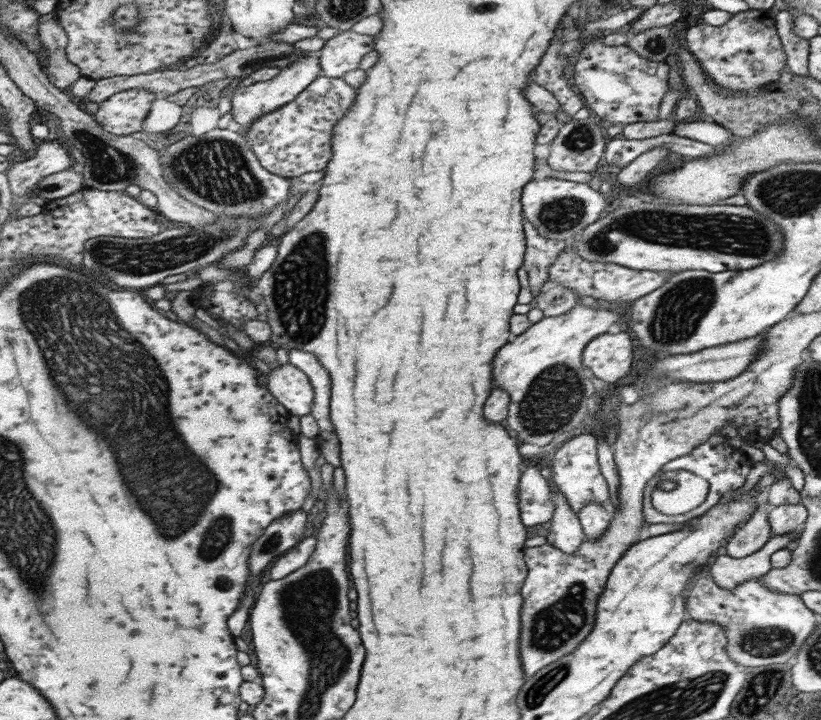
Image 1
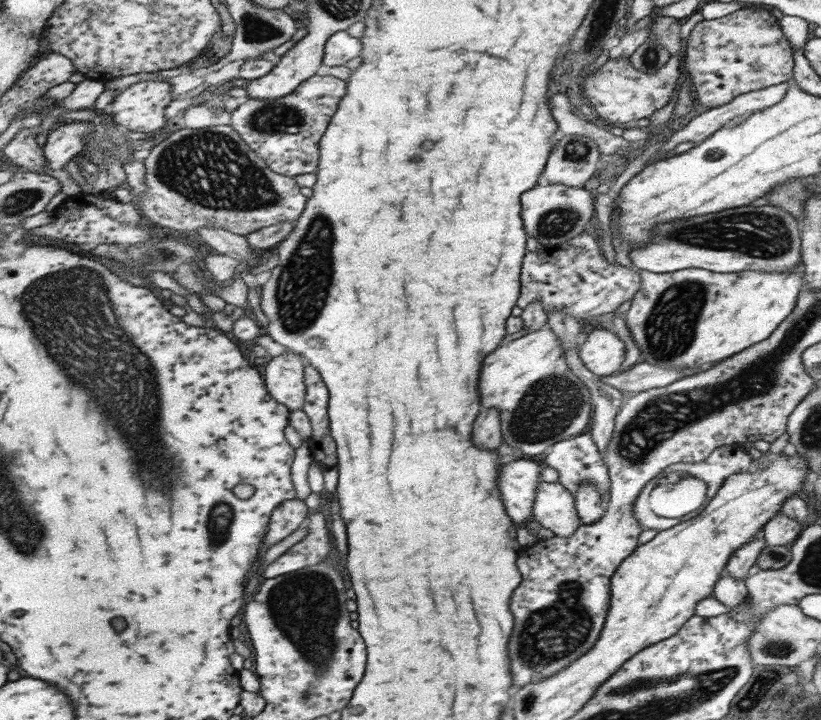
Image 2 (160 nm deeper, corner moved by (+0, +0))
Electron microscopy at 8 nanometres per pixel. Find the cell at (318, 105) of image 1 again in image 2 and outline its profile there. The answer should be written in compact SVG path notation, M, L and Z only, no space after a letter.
M316 76L307 78L297 86L293 93L281 98L240 100L240 105L230 112L230 127L237 132L245 145L253 150L264 164L273 172L294 177L297 174L314 173L319 160L319 139L337 108L340 98L345 94L346 82L333 76Z

